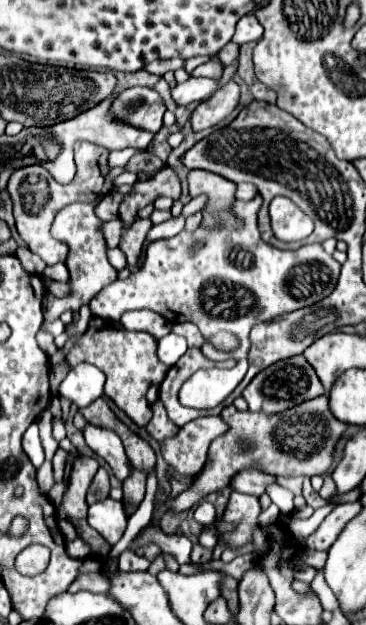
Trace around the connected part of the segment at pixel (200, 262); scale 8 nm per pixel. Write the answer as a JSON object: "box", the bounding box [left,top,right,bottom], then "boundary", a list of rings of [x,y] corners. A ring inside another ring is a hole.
{"box":[90,195,340,361],"boundary":[[[260,195],[234,203],[234,211],[244,219],[242,231],[196,229],[194,233],[182,231],[172,239],[150,243],[144,267],[126,279],[106,285],[90,301],[92,313],[118,321],[128,309],[152,309],[170,323],[180,321],[182,315],[184,321],[192,321],[202,331],[206,339],[202,351],[208,359],[224,361],[234,357],[236,361],[244,361],[250,349],[248,333],[256,323],[272,321],[284,313],[318,303],[334,291],[340,275],[340,263],[318,243],[304,245],[298,251],[280,251],[264,243],[256,223],[260,203]],[[192,243],[202,243],[202,247],[192,249]],[[220,331],[236,335],[240,345],[230,353],[216,349],[210,339]]]}

